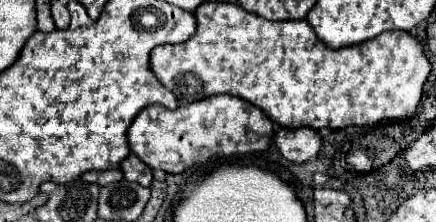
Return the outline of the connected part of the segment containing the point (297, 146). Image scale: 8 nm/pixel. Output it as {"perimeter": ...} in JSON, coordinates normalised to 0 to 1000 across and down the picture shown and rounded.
{"perimeter":[[[638,572],[638,590],[628,599],[628,653],[638,662],[651,716],[674,734],[697,734],[711,707],[729,698],[739,626],[720,581],[706,572],[679,572],[679,581]]]}

